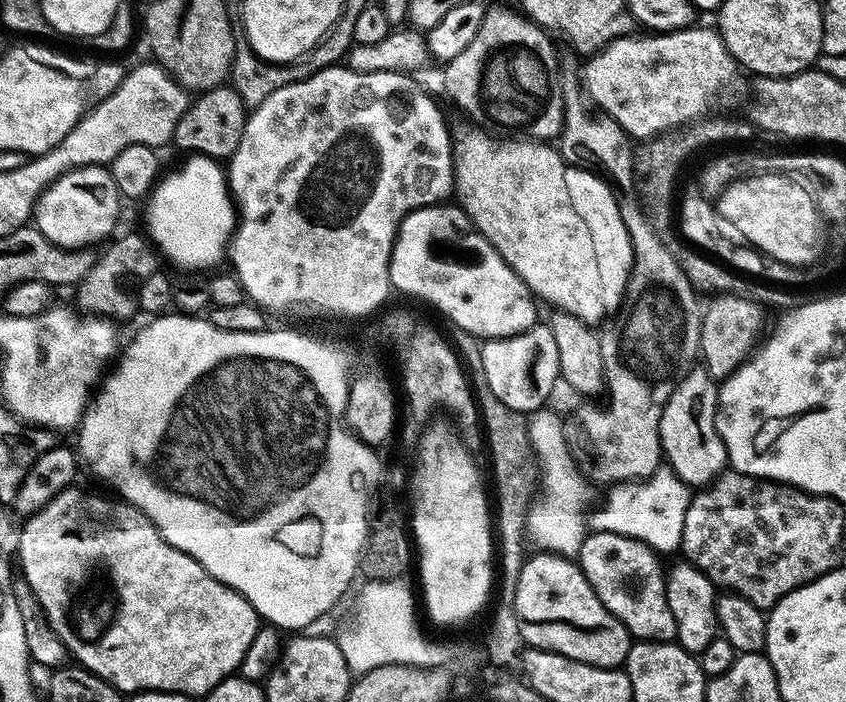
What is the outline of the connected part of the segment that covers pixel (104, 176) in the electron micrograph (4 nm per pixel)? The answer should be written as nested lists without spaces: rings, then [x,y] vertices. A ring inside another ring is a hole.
[[[107,167],[76,168],[59,176],[40,195],[34,209],[34,226],[47,240],[58,246],[84,250],[92,246],[88,244],[96,244],[104,239],[107,241],[117,231],[120,204],[122,197]]]

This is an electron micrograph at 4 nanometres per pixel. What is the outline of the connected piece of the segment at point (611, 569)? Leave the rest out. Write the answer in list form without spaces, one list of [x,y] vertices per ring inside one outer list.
[[[612,532],[585,535],[578,553],[580,571],[602,606],[626,626],[629,636],[640,642],[672,642],[676,638],[674,614],[670,614],[666,602],[666,568],[660,561],[650,545]]]

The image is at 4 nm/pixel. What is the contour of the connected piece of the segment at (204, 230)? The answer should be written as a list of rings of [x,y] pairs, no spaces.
[[[193,153],[186,159],[184,166],[168,175],[165,173],[153,187],[148,198],[150,204],[146,208],[147,235],[159,253],[178,265],[179,269],[202,272],[204,268],[216,265],[223,256],[225,259],[231,235],[235,231],[236,206],[219,161],[201,153]]]

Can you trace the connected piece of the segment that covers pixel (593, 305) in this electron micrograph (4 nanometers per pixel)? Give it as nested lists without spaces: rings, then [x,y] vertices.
[[[472,124],[453,127],[450,137],[454,200],[467,214],[469,225],[498,250],[537,301],[545,300],[585,324],[599,325],[608,307],[615,300],[623,301],[628,277],[632,275],[630,234],[618,210],[617,193],[609,188],[607,180],[603,175],[568,164],[551,143],[543,140],[499,140]]]

